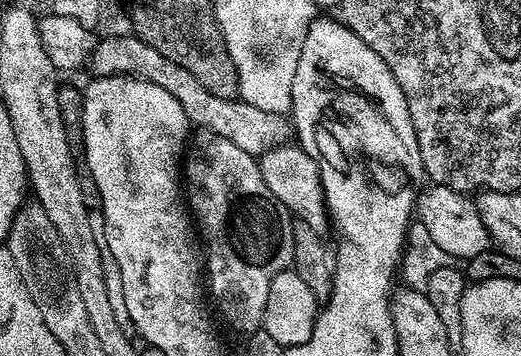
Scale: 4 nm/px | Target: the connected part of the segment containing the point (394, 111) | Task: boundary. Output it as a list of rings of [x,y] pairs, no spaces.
[[[317,18],[308,27],[306,42],[302,42],[302,54],[292,76],[292,112],[290,123],[299,147],[309,158],[320,165],[320,181],[324,187],[324,203],[328,205],[331,227],[341,236],[336,256],[344,260],[348,256],[348,268],[364,276],[380,264],[384,276],[397,275],[400,257],[404,255],[404,238],[414,216],[418,195],[412,189],[412,176],[424,172],[422,154],[418,150],[418,138],[414,134],[414,122],[410,122],[410,110],[406,110],[406,98],[402,86],[394,82],[394,74],[358,34],[354,34],[339,19]]]

